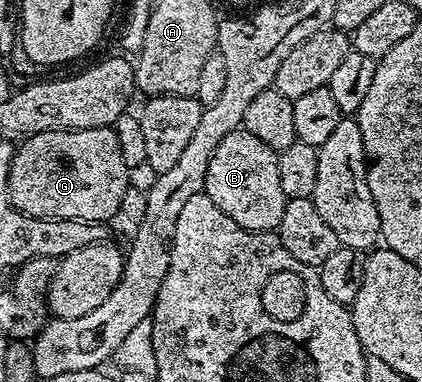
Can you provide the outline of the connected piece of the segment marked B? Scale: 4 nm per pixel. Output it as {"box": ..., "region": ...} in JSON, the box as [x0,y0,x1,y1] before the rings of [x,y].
{"box":[204,129,287,231],"region":[[[245,129],[230,131],[212,153],[204,194],[212,197],[216,209],[228,213],[236,225],[249,231],[274,231],[280,225],[280,217],[284,217],[287,201],[284,189],[280,189],[278,152]]]}

